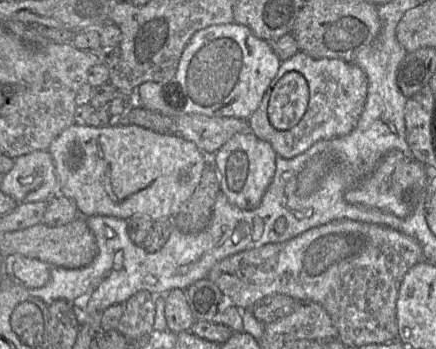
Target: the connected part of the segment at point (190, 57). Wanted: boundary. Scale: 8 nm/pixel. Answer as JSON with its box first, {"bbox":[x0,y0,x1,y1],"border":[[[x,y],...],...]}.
{"bbox":[136,23,282,120],"border":[[[237,23],[212,25],[197,31],[187,43],[177,67],[175,82],[162,86],[146,82],[136,89],[136,106],[161,115],[205,115],[248,120],[258,109],[282,61],[271,43]]]}

